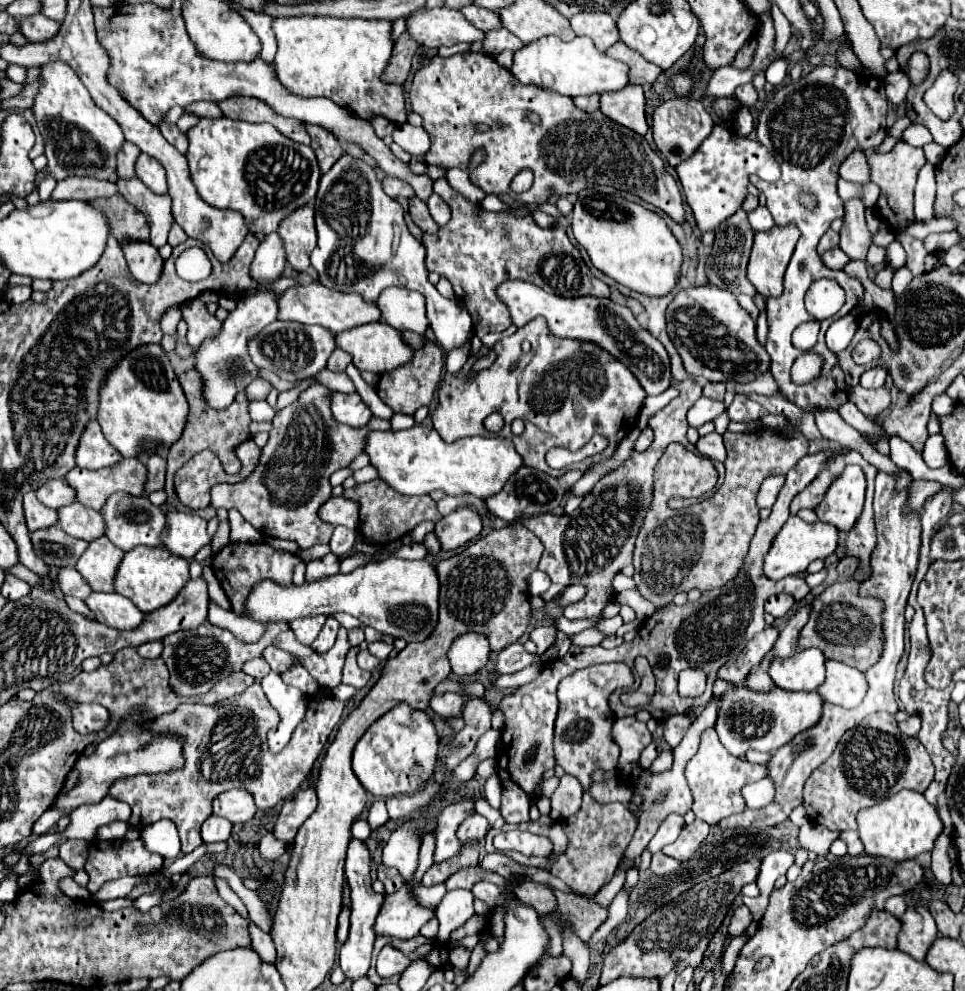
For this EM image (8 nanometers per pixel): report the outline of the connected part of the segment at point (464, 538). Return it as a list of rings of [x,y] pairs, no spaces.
[[[463,507],[463,509],[449,513],[447,517],[443,517],[435,525],[433,533],[437,535],[441,549],[451,551],[451,549],[457,549],[457,547],[465,545],[467,541],[475,539],[481,533],[481,529],[483,529],[481,517],[475,511]]]

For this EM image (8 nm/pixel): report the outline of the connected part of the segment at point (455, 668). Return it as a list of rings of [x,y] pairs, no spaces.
[[[465,633],[453,641],[447,657],[451,671],[459,677],[471,677],[489,661],[489,641],[479,633]]]

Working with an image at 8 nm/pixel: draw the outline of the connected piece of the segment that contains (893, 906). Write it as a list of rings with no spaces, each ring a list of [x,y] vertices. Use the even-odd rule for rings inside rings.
[[[889,897],[889,899],[885,901],[885,911],[891,913],[891,915],[895,915],[895,917],[901,917],[903,911],[905,911],[905,901],[903,901],[903,897]]]

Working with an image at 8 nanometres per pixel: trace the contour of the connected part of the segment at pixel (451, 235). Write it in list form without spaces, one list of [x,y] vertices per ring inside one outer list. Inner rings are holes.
[[[445,177],[435,181],[433,191],[451,207],[451,219],[447,225],[439,227],[435,235],[425,233],[423,237],[427,269],[451,281],[455,295],[463,299],[473,319],[475,335],[480,339],[488,333],[500,333],[512,324],[507,307],[495,299],[495,287],[507,279],[523,279],[561,297],[609,297],[609,287],[589,271],[579,251],[567,239],[563,227],[541,229],[533,223],[533,217],[517,219],[509,213],[485,211],[451,189]],[[547,271],[551,271],[551,289],[547,287]]]

